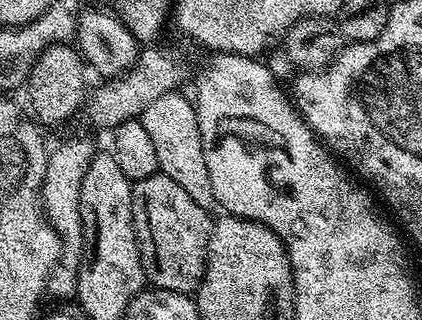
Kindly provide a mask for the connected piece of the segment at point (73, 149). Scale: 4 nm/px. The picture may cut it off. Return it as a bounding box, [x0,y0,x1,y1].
[41,137,95,303]

